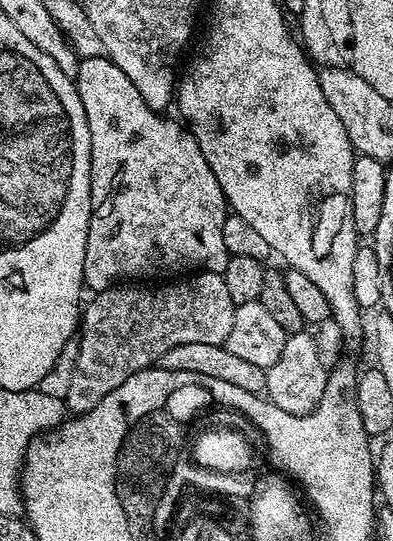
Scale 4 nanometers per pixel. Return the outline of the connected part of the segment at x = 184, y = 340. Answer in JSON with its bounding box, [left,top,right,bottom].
[65,272,235,415]

